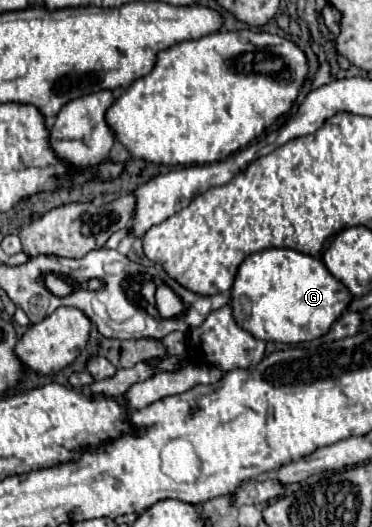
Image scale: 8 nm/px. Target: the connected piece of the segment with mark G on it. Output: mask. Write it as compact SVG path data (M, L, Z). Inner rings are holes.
M264 249L264 251L248 255L240 263L232 289L230 289L228 305L232 307L234 321L244 331L248 331L252 337L256 337L260 341L302 343L302 341L318 339L320 333L324 333L324 329L328 329L328 325L332 325L332 321L336 321L336 317L340 317L344 313L344 309L350 305L350 301L352 301L350 291L328 273L328 269L324 267L324 263L320 259L308 257L294 249ZM248 303L250 303L250 315L248 315L248 311L242 311L242 305L248 305Z

